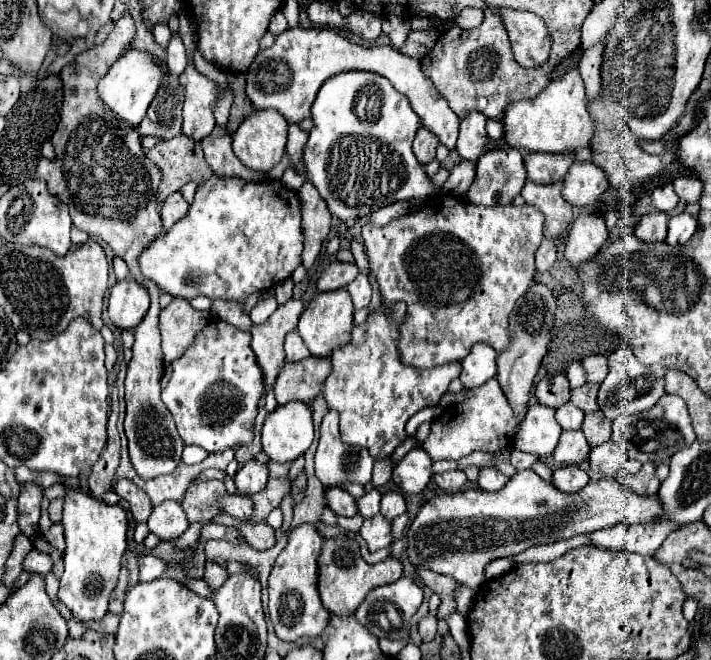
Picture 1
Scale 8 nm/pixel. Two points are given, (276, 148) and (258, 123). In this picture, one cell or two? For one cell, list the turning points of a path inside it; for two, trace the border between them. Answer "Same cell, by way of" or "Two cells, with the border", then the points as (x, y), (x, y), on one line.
Same cell, by way of (264, 138)

